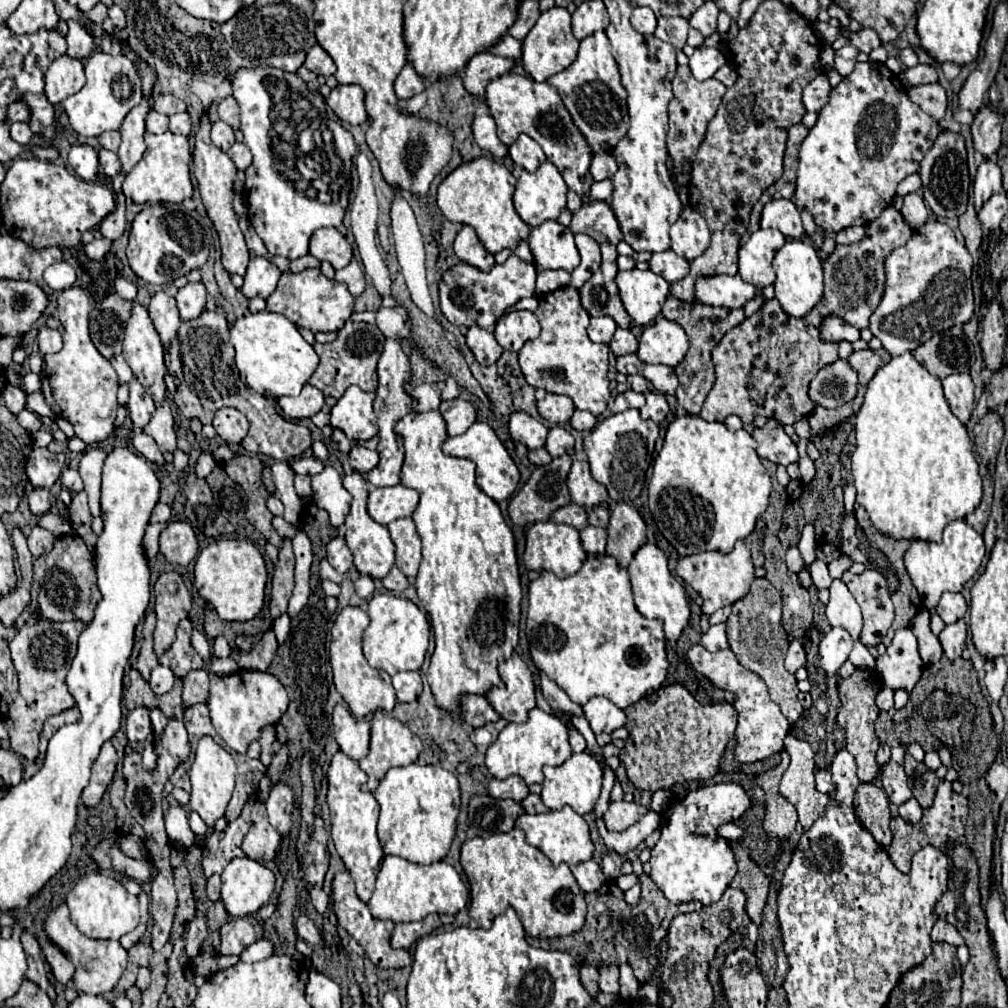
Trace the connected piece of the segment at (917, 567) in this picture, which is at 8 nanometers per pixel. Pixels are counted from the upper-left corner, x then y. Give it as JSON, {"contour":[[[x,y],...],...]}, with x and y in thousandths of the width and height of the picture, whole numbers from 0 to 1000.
{"contour":[[[947,516],[938,522],[934,540],[906,536],[904,544],[898,550],[898,563],[918,599],[918,603],[926,605],[936,587],[953,587],[955,585],[957,577],[961,573],[965,573],[965,569],[973,562],[975,552],[977,552],[977,540],[975,540],[973,530],[969,530],[963,522],[959,522],[957,516]]]}

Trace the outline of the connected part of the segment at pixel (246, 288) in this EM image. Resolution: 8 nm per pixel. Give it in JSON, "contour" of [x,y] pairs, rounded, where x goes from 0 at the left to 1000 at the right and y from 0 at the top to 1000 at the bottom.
{"contour":[[[255,254],[245,264],[245,272],[241,274],[243,280],[239,284],[239,292],[243,296],[253,296],[253,294],[265,296],[275,286],[277,274],[279,274],[279,268],[273,262],[269,262],[265,256]]]}

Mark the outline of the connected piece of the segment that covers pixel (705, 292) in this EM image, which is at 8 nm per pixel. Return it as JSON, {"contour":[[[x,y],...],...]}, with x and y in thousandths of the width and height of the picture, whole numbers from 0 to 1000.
{"contour":[[[697,274],[689,278],[689,294],[703,304],[731,306],[751,294],[755,286],[737,280],[729,274]]]}

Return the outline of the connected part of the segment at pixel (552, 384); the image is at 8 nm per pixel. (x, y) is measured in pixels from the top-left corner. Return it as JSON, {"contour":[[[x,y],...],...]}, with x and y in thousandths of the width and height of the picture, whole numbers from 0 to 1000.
{"contour":[[[561,284],[551,290],[539,292],[535,296],[535,306],[531,308],[531,313],[535,315],[537,331],[535,335],[521,339],[521,343],[513,351],[523,381],[529,385],[533,381],[541,389],[561,391],[570,399],[570,405],[584,407],[586,411],[594,413],[602,405],[602,397],[606,395],[602,375],[604,343],[584,337],[584,312],[576,304],[574,290],[566,284]]]}

